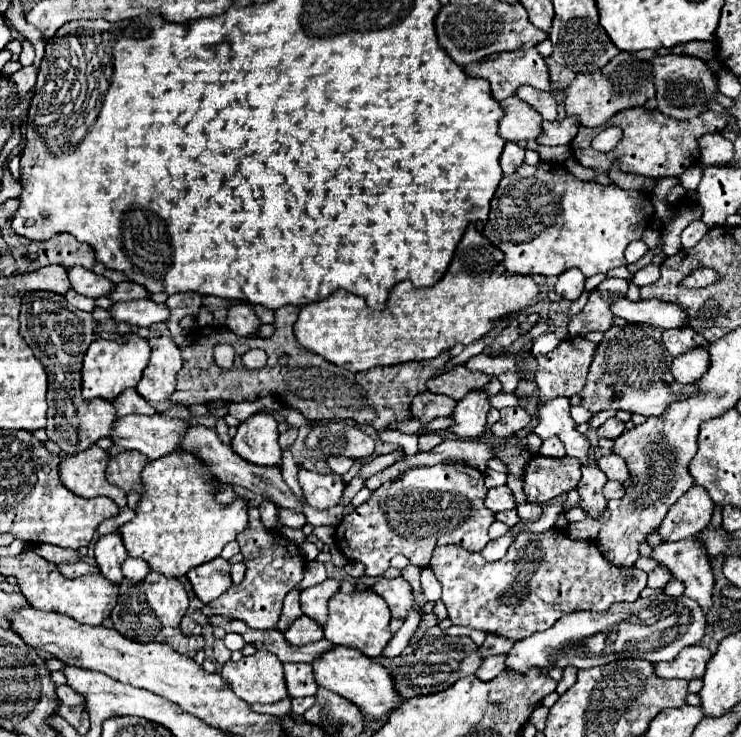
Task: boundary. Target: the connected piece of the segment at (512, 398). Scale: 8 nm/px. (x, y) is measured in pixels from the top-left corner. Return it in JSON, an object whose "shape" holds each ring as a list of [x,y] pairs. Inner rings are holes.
{"shape":[[[498,393],[490,396],[490,405],[498,410],[518,406],[518,398],[514,393]]]}

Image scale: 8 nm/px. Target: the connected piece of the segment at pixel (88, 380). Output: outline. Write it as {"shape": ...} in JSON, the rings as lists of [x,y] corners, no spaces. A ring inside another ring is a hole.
{"shape":[[[122,334],[122,342],[112,338],[96,338],[90,348],[84,354],[84,366],[82,366],[82,390],[84,398],[106,398],[112,400],[122,390],[136,386],[142,378],[142,372],[146,368],[146,362],[150,360],[150,344],[146,338],[138,334]]]}

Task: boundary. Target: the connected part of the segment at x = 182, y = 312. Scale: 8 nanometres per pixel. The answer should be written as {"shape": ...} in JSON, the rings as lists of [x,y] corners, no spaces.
{"shape":[[[178,292],[174,296],[168,296],[166,300],[166,306],[170,308],[172,316],[170,320],[180,320],[184,316],[196,316],[198,314],[198,308],[202,304],[202,296],[198,296],[196,292]]]}

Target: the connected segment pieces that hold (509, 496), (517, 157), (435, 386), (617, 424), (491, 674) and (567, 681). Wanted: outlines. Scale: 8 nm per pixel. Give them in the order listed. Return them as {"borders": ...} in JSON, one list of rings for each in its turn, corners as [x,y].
{"borders":[[[[498,486],[498,488],[488,490],[486,506],[492,512],[502,512],[502,510],[516,508],[516,500],[514,500],[514,494],[512,494],[512,490],[508,486]]],[[[508,142],[504,146],[504,152],[500,156],[500,164],[502,164],[502,172],[508,176],[510,172],[514,172],[520,164],[524,162],[524,148],[520,148],[514,142]]],[[[456,366],[452,368],[450,372],[444,372],[442,376],[438,378],[432,378],[428,382],[428,390],[432,392],[438,392],[438,394],[446,394],[454,400],[460,400],[464,398],[470,390],[476,390],[476,388],[482,388],[490,382],[490,376],[488,374],[482,374],[482,372],[470,372],[466,370],[464,366]]],[[[608,418],[608,420],[598,428],[598,436],[600,436],[600,438],[612,438],[612,440],[616,440],[624,430],[626,430],[626,428],[624,428],[624,422],[622,422],[622,420],[618,420],[618,418]]],[[[494,654],[484,658],[484,664],[478,668],[478,678],[480,680],[492,680],[506,668],[506,654]]],[[[564,668],[564,674],[562,674],[562,680],[558,682],[558,688],[556,692],[558,694],[564,694],[572,684],[576,682],[576,674],[572,674],[572,668]]]]}

